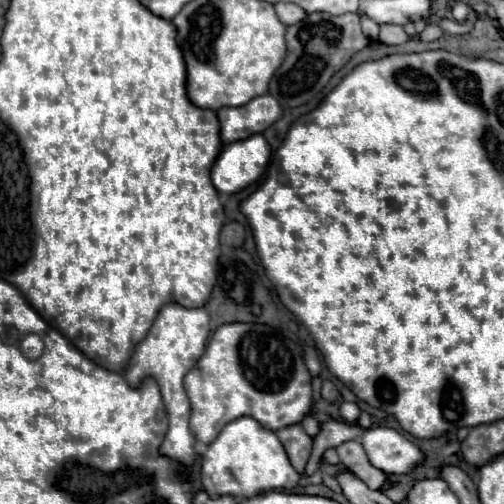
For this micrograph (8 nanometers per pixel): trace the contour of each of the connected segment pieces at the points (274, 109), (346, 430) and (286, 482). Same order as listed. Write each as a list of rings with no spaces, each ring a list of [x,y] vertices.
[[[260,95],[242,107],[220,109],[218,119],[222,123],[222,141],[232,143],[266,131],[272,123],[282,119],[282,107],[274,97]]]
[[[328,419],[320,425],[320,431],[318,435],[314,437],[314,447],[312,447],[312,457],[306,465],[306,475],[314,473],[320,465],[320,457],[326,449],[332,449],[332,447],[338,447],[340,443],[346,443],[346,441],[354,441],[354,439],[360,439],[364,433],[364,429],[360,425],[352,427],[344,421],[334,421],[334,419]]]
[[[240,417],[228,423],[202,455],[202,485],[210,495],[230,493],[234,497],[248,499],[260,491],[294,489],[298,485],[298,479],[300,473],[296,473],[290,465],[276,433],[264,429],[252,417]]]

